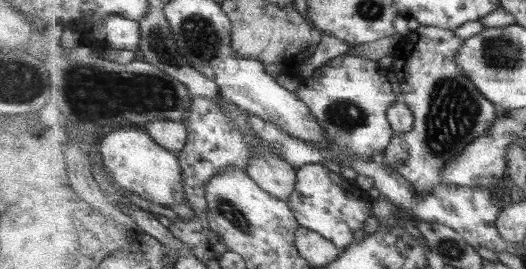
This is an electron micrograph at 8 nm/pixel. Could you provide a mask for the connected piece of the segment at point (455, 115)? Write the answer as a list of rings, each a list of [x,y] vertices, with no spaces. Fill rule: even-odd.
[[[420,25],[403,37],[393,54],[391,72],[396,75],[401,85],[404,101],[413,111],[414,127],[405,134],[394,135],[384,152],[384,161],[387,166],[394,168],[403,178],[406,178],[419,194],[427,194],[436,186],[443,184],[442,170],[446,162],[457,158],[466,146],[483,136],[502,113],[494,102],[485,98],[485,95],[468,76],[464,75],[462,68],[456,63],[456,54],[463,43],[464,39],[459,38],[452,30]]]

